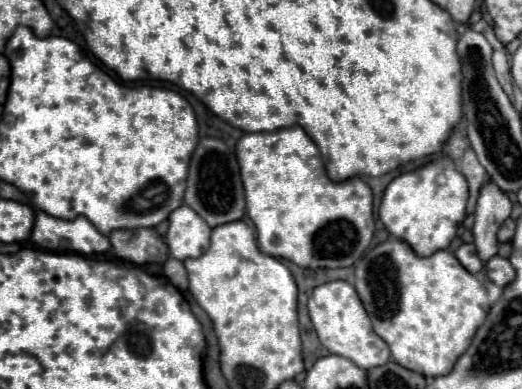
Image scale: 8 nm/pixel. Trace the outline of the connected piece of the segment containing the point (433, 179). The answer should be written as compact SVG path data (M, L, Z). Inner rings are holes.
M441 157L415 171L395 177L381 199L379 217L387 231L407 241L417 255L433 255L439 249L447 249L457 235L457 225L465 219L469 189L467 179L455 167L451 157Z

